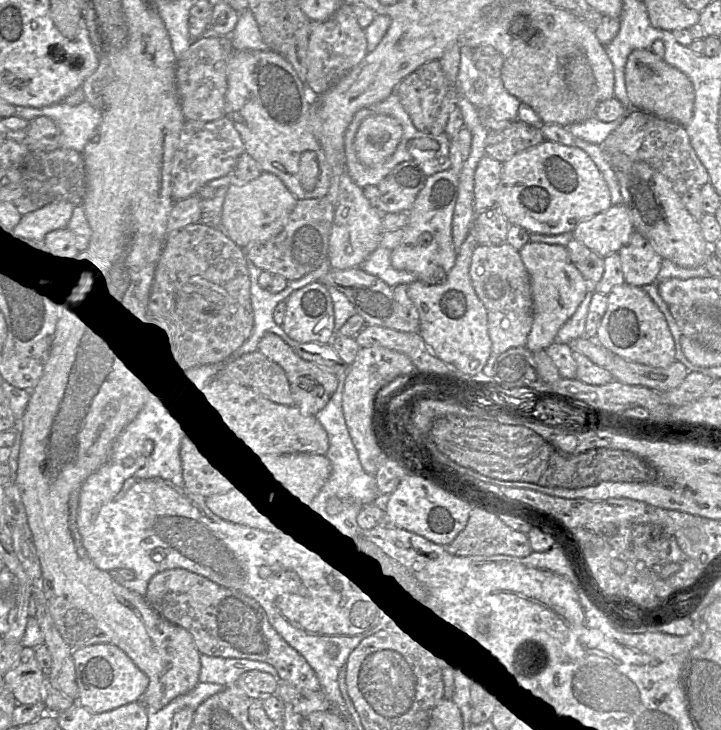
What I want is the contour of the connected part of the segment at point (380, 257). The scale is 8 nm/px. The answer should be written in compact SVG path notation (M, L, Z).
M379 246L361 264L360 268L368 274L374 275L394 288L400 284L411 284L417 277L404 270L397 270L391 264L391 250Z

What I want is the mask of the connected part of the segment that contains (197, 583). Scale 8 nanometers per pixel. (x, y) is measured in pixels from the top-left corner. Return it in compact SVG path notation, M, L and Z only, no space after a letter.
M175 568L156 574L148 584L145 598L163 618L184 628L192 635L200 654L266 662L277 670L278 680L281 683L312 691L321 690L320 681L305 658L277 633L259 603L241 592L222 587L186 569Z

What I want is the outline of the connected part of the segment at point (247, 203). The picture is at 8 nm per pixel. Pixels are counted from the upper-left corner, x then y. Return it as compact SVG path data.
M262 172L247 183L227 187L222 206L221 229L241 249L249 244L262 243L282 231L297 199L274 174Z

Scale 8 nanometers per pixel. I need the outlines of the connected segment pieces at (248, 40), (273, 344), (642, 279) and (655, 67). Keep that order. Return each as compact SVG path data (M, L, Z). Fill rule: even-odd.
M249 9L239 14L238 22L230 35L231 43L236 51L254 50L268 51L270 48L263 41L258 24Z
M267 333L262 337L258 344L258 351L285 371L294 405L299 408L302 415L315 416L326 406L337 389L338 378L335 374L313 362L302 359L281 337L274 333Z
M638 231L633 232L618 254L626 284L642 287L655 282L663 258Z
M636 49L625 65L625 84L632 108L687 126L693 116L695 91L690 79L680 70L667 64L651 49Z

